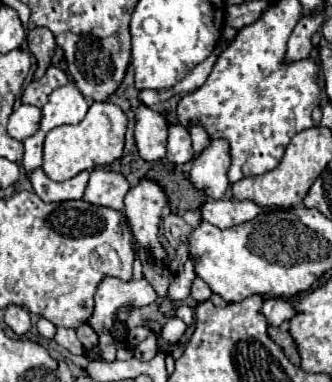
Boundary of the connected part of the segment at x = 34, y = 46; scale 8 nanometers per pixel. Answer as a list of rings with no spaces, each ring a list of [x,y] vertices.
[[[35,27],[29,31],[27,35],[27,45],[31,49],[31,53],[37,59],[37,71],[35,71],[35,79],[41,79],[43,73],[49,69],[51,59],[55,55],[57,43],[53,33],[47,27]]]

